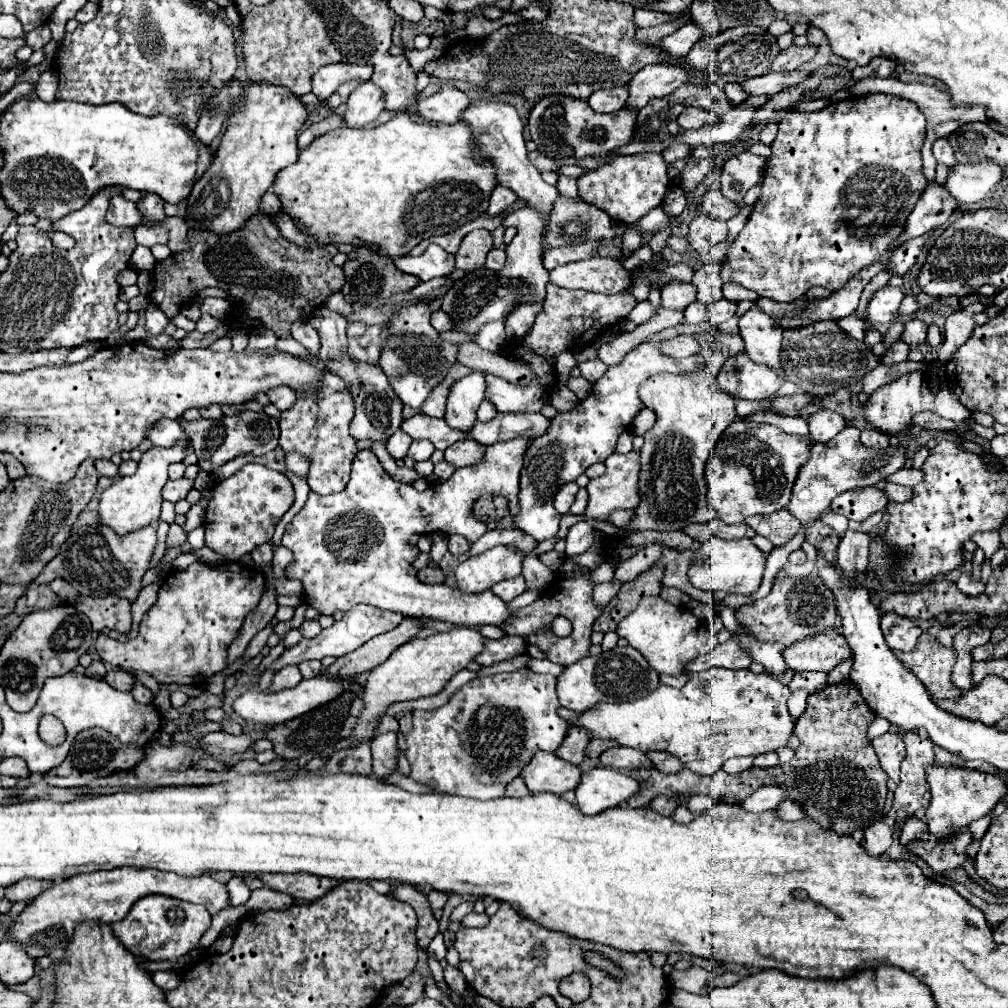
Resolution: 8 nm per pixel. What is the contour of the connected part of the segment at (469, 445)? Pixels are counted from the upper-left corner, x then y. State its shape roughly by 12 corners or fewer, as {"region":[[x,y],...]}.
{"region":[[460,440],[446,448],[446,462],[456,468],[476,464],[484,446]]}

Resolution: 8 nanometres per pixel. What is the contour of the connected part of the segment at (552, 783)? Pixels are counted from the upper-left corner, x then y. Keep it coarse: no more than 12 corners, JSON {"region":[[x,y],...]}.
{"region":[[536,752],[520,778],[530,792],[564,794],[582,772],[552,752]]}

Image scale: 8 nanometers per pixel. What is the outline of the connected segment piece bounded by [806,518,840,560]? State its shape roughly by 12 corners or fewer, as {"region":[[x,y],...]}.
{"region":[[820,518],[806,528],[806,540],[834,560],[840,536]]}

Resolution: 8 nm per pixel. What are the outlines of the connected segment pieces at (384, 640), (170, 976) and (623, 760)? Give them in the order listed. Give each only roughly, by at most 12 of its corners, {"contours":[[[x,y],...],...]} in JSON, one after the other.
{"contours":[[[404,618],[324,668],[328,678],[350,678],[386,662],[414,638],[422,622]],[[154,972],[152,980],[162,990],[170,990],[180,980],[176,972]],[[608,748],[600,764],[608,768],[652,768],[636,748]]]}

